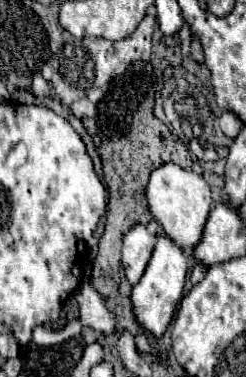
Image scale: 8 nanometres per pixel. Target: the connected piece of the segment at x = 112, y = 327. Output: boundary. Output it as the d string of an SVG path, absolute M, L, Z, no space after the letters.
M83 279L75 291L75 299L81 309L81 323L83 327L91 327L103 335L111 335L117 331L115 315L105 307L105 301L97 295L87 279Z

